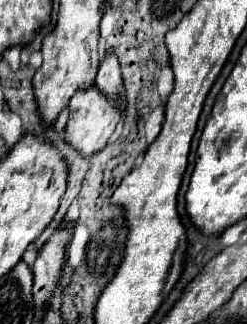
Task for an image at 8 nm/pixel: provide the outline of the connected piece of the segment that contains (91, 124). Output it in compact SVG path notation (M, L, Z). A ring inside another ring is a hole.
M86 89L86 91L78 91L68 105L68 123L66 123L66 133L64 133L64 141L68 145L72 145L74 149L78 149L84 157L92 157L98 151L102 151L108 143L108 139L112 137L116 125L122 121L122 107L116 105L114 101L110 101L104 93L100 93L98 89Z

